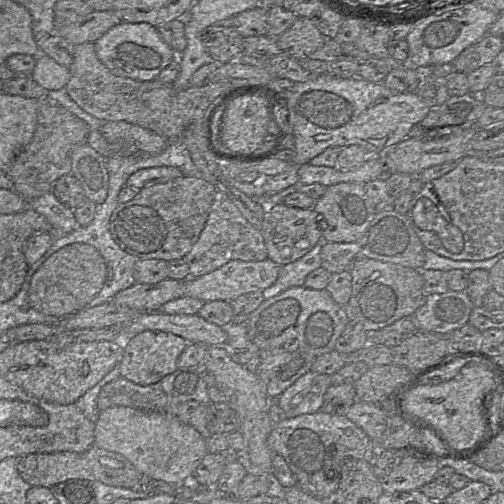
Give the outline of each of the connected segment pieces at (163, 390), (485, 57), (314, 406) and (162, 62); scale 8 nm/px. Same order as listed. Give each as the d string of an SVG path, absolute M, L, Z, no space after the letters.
M201 368L176 369L159 382L148 386L139 386L121 376L106 384L97 398L97 408L102 412L108 408L123 406L147 412L158 412L177 418L192 426L205 439L211 436L208 430L208 413L211 407Z
M485 35L461 52L452 62L455 71L469 73L481 66L491 64L503 49L501 36Z
M309 371L296 380L278 398L286 418L313 414L321 410L331 376Z
M127 23L112 27L94 42L99 60L115 75L137 81L152 81L177 55L160 37L157 28L148 23Z

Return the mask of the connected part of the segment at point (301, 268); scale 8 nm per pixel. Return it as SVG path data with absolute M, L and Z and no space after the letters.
M321 233L321 240L314 246L312 250L310 250L307 254L305 254L300 259L289 263L287 265L282 265L279 267L278 271L278 278L276 282L270 286L269 288L265 289L262 294L264 296L264 300L273 298L278 294L282 293L283 291L291 288L291 287L301 287L304 285L306 277L314 270L322 267L321 265L321 249L325 243L337 243L337 242L328 242L322 240L322 233Z

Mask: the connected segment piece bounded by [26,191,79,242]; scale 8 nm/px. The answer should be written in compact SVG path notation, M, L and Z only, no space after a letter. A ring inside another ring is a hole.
M52 191L27 201L27 207L44 216L51 224L53 242L74 231L79 225L73 209L61 204Z

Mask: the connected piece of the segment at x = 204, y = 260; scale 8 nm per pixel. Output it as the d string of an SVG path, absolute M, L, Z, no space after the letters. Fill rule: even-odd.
M217 190L205 227L189 253L183 257L189 266L190 277L201 277L233 260L262 261L267 258L261 231L247 221L224 192Z

